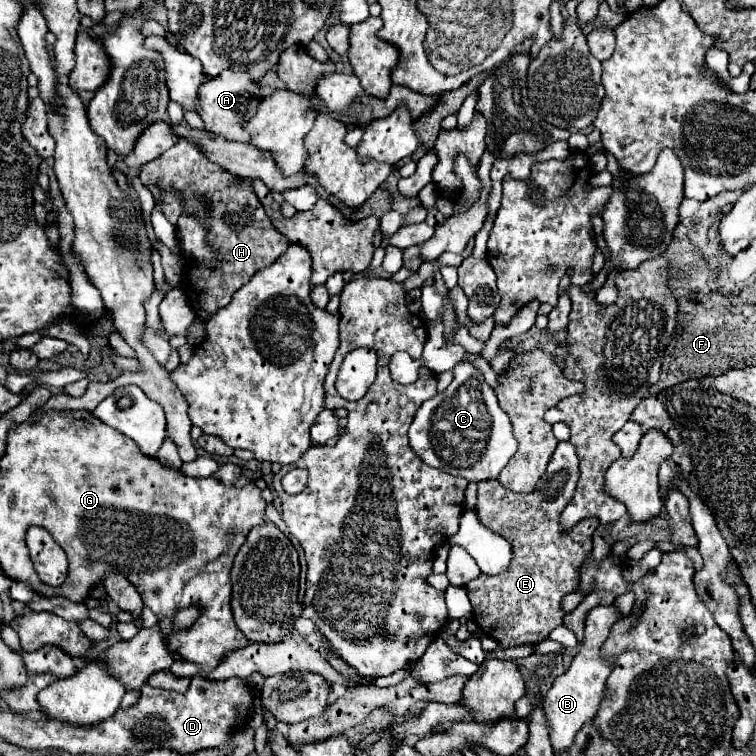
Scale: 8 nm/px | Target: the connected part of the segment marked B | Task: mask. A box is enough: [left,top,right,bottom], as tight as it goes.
[543,605,623,753]

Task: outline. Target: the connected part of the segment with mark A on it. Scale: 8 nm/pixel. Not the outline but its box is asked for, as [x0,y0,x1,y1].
[197,69,261,141]

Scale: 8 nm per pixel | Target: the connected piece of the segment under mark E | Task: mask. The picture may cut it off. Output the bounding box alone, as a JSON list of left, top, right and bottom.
[465,443,595,649]

